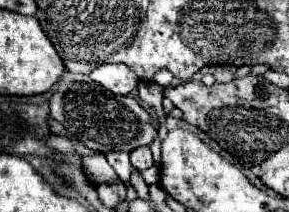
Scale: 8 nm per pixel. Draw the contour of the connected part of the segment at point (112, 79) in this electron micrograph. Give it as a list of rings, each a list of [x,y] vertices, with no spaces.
[[[102,64],[94,68],[94,72],[90,72],[90,78],[100,86],[108,88],[110,92],[124,94],[124,96],[130,94],[138,84],[134,72],[124,64]]]

